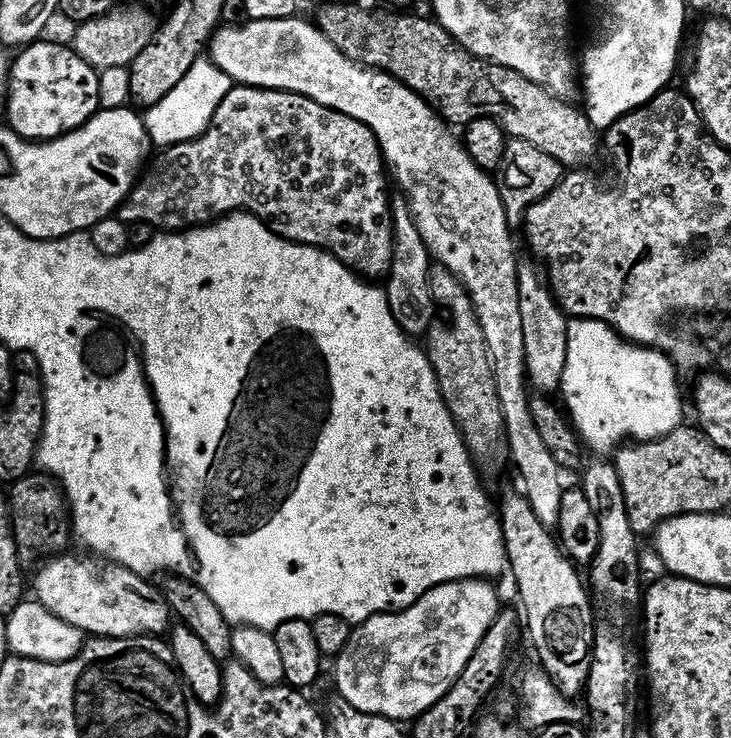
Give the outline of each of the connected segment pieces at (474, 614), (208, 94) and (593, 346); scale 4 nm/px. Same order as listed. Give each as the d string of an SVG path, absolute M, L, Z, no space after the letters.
M484 578L442 582L426 590L426 594L419 596L410 606L394 612L379 612L355 625L346 646L334 658L335 691L343 700L350 702L350 706L366 714L378 714L397 722L415 721L450 690L458 674L462 674L466 662L470 662L474 646L482 642L482 634L490 630L490 622L494 622L500 613L502 601L488 584L491 583Z
M196 59L172 90L143 109L142 119L144 128L148 131L149 141L156 146L167 146L200 136L208 129L208 123L218 102L222 102L224 95L233 86L233 80L213 64L211 59Z
M576 318L568 325L566 366L562 370L558 392L559 395L564 395L563 407L567 419L580 440L596 451L593 453L608 454L625 442L656 440L659 436L670 434L670 430L681 427L680 415L684 408L680 405L680 388L676 385L676 375L676 365L663 352L625 340L603 320Z

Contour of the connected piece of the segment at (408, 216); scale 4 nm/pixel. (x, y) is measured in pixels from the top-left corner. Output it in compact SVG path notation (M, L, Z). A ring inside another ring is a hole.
M397 196L391 199L389 208L392 212L392 260L386 276L384 289L388 305L395 320L405 333L411 336L423 335L435 316L435 304L429 290L428 272L432 260L428 248L422 242L421 234L413 222L412 212L408 208L405 197Z

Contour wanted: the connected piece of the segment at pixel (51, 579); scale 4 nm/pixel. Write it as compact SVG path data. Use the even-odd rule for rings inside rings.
M57 554L51 558L45 559L44 564L36 572L36 577L30 580L30 592L42 606L46 606L46 610L50 610L58 618L62 618L64 622L70 622L70 626L79 628L85 634L91 634L93 637L97 636L154 636L157 634L164 634L169 631L170 623L168 624L168 616L170 620L170 609L166 598L160 593L159 587L155 583L151 584L151 579L145 578L141 573L132 572L128 568L115 562L109 562L103 558L97 558L92 554L83 554L84 556L68 556L69 554Z

